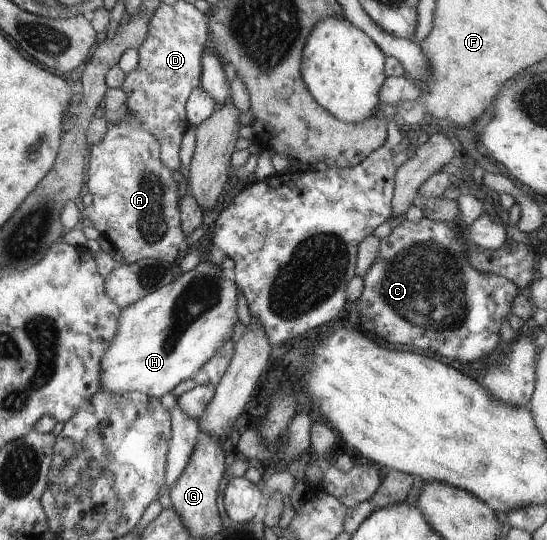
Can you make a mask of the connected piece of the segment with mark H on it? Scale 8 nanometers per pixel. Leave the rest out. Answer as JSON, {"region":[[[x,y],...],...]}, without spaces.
{"region":[[[209,256],[189,271],[181,272],[167,285],[153,290],[119,311],[117,329],[98,367],[99,390],[107,392],[133,391],[146,397],[161,398],[181,381],[199,370],[207,359],[230,338],[237,321],[237,286],[229,273],[211,263]]]}

